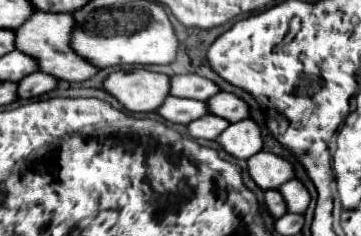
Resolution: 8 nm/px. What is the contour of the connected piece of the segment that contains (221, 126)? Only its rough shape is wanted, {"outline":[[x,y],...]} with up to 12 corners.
{"outline":[[213,114],[187,124],[191,138],[215,140],[229,122]]}

